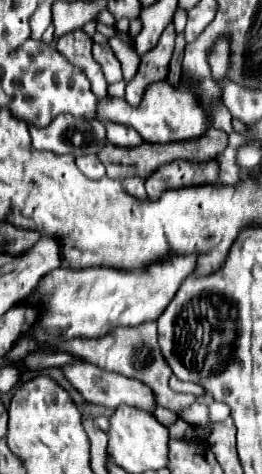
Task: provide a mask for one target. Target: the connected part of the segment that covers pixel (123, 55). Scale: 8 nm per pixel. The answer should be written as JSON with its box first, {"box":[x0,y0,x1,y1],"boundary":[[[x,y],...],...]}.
{"box":[108,36,140,80],"boundary":[[[112,36],[108,42],[110,42],[112,50],[116,52],[116,58],[122,62],[124,80],[130,80],[130,78],[132,78],[132,74],[138,70],[138,64],[140,64],[140,56],[136,54],[136,50],[130,50],[126,44],[122,44],[118,36]]]}

